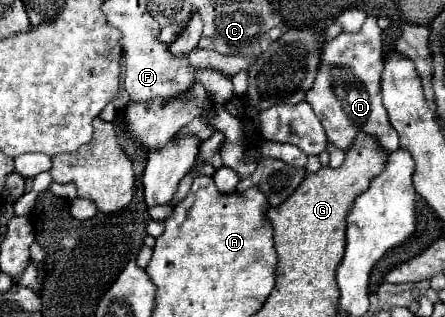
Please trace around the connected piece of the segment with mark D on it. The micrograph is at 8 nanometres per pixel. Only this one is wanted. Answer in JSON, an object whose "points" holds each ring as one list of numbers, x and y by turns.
{"points":[[369,16,363,28,355,34,341,32,339,36,325,40,321,44,321,68,313,88,305,92,305,100,311,104,313,112,321,120,327,138,341,150,351,146,355,134,367,132,379,138,379,144,395,152,399,148,399,138,389,124,387,110,381,102,381,70,383,70,383,48,381,48,381,28,377,20]]}

